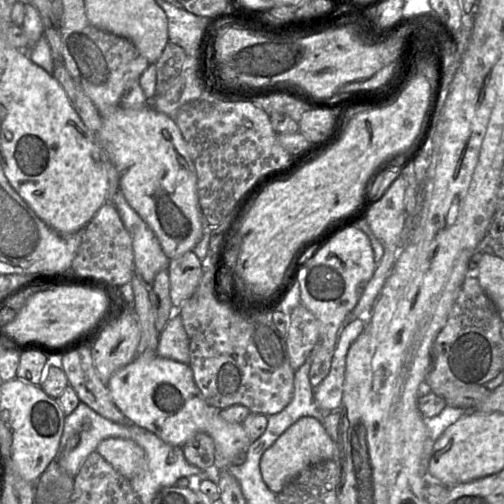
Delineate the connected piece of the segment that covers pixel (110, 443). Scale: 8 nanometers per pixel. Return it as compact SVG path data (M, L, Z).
M104 439L98 444L96 451L129 480L139 474L147 462L144 449L130 439Z

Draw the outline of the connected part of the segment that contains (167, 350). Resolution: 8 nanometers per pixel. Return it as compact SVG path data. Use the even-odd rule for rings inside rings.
M179 315L171 317L159 333L156 352L162 358L189 365L189 340Z

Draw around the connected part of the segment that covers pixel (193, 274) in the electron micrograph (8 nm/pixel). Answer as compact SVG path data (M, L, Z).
M192 252L172 259L168 266L170 299L174 308L180 308L195 292L202 276L201 262Z

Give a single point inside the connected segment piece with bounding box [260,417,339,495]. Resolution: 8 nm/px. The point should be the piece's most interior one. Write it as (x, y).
(306, 442)

